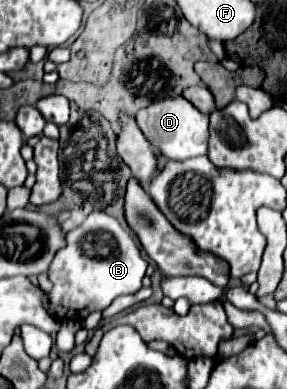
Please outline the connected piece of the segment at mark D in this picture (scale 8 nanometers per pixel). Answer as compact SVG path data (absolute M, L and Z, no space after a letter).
M173 98L153 102L149 108L137 114L137 124L141 132L151 140L155 152L165 160L189 160L195 156L207 156L207 136L209 118L201 114L189 100Z

